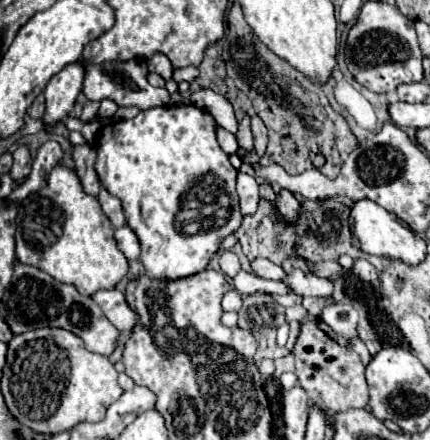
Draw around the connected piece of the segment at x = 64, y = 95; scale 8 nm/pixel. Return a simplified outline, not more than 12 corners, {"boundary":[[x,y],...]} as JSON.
{"boundary":[[87,61],[69,63],[43,91],[45,123],[69,115]]}

